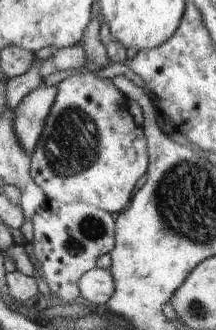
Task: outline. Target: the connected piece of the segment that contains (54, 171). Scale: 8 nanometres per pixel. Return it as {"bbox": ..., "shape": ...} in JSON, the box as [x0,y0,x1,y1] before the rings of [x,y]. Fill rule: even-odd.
{"bbox":[29,66,147,216],"shape":[[[87,66],[87,69],[89,72],[82,70],[56,85],[56,98],[32,153],[29,173],[48,201],[86,203],[116,216],[128,206],[136,182],[147,172],[147,140],[130,116],[123,92],[110,79],[96,78],[93,68]]]}

